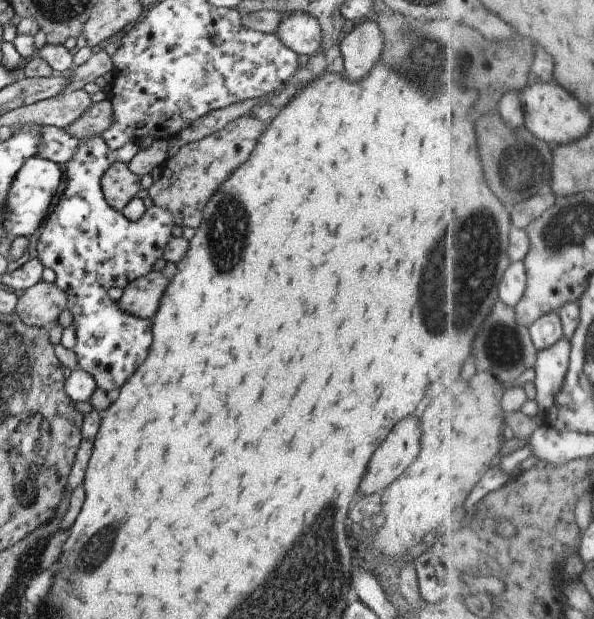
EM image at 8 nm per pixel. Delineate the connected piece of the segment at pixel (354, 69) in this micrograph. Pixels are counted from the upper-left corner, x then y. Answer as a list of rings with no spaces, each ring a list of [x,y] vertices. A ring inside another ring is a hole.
[[[375,19],[360,20],[339,44],[344,75],[349,82],[359,82],[380,60],[383,38]]]

